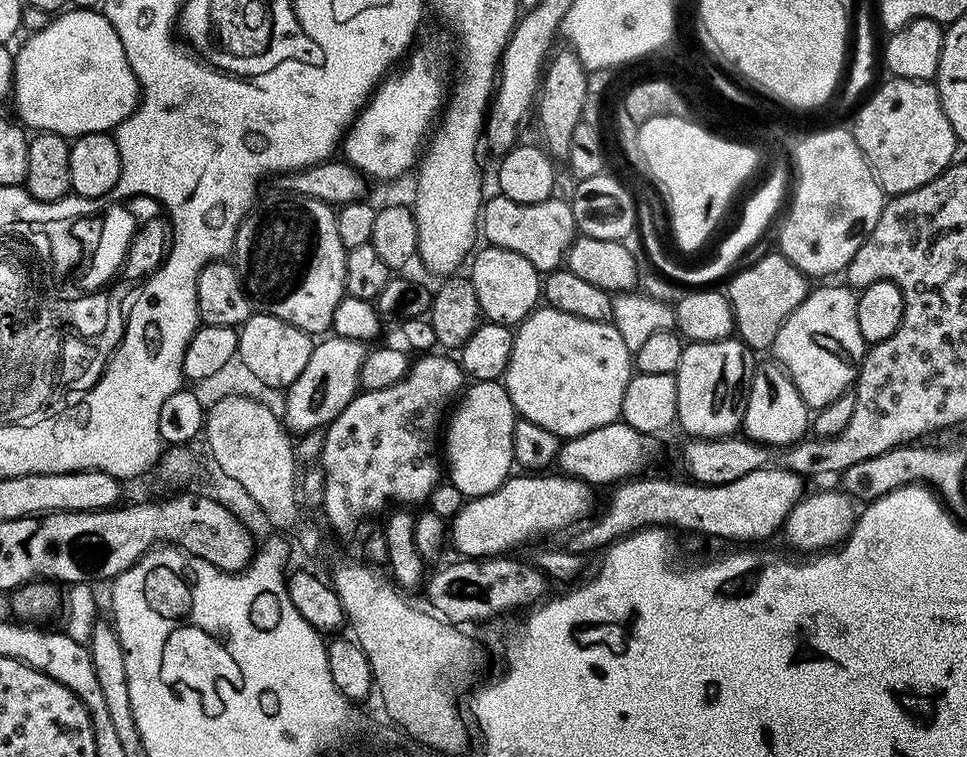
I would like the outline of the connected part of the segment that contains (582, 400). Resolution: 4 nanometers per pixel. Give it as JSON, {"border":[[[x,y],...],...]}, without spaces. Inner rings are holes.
{"border":[[[537,307],[520,321],[502,383],[523,419],[561,438],[581,436],[620,420],[622,394],[634,374],[634,356],[612,322],[590,322],[562,310]]]}

